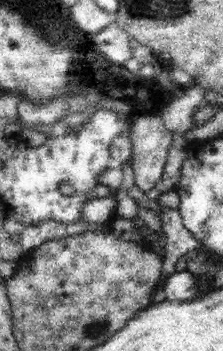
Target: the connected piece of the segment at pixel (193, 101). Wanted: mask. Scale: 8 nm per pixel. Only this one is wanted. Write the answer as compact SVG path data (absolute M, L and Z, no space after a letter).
M193 85L185 89L183 94L175 96L169 106L160 110L159 117L163 119L169 132L184 136L190 128L198 127L192 119L193 111L206 103L205 93L201 85Z

